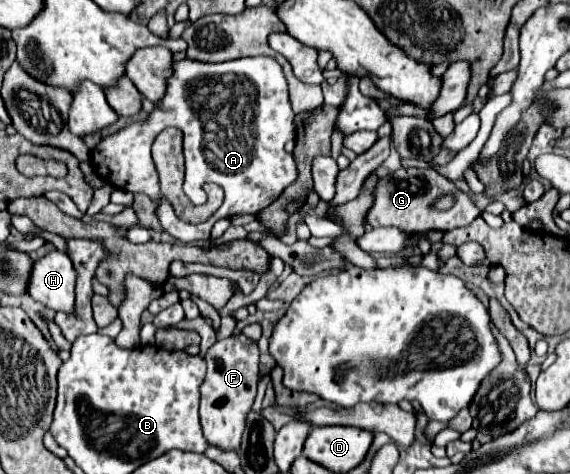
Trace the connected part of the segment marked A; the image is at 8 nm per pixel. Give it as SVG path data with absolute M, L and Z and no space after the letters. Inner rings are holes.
M248 57L248 59L236 59L226 63L202 63L192 59L182 59L174 63L174 71L170 79L166 81L166 95L154 105L154 111L148 115L148 119L134 121L126 127L122 127L118 133L112 133L104 137L94 149L92 149L92 167L94 171L112 187L128 191L132 195L144 193L156 203L156 215L160 219L160 225L164 231L174 235L178 241L190 243L190 241L208 241L210 229L218 219L226 219L232 215L256 215L258 211L266 209L270 203L274 203L282 191L292 185L298 177L294 159L290 153L284 151L284 145L288 139L294 137L294 111L290 107L288 87L282 73L282 67L272 57ZM166 127L178 127L184 133L184 157L186 157L186 177L184 177L184 193L194 205L206 203L206 193L202 191L204 183L218 183L224 189L224 203L222 207L204 223L190 225L176 217L170 201L162 199L158 171L152 161L152 143L160 131Z

